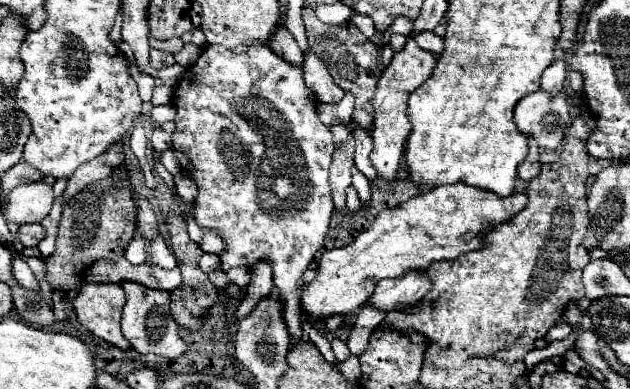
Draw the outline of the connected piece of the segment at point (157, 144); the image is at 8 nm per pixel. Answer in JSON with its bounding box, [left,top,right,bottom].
[150,128,170,150]

